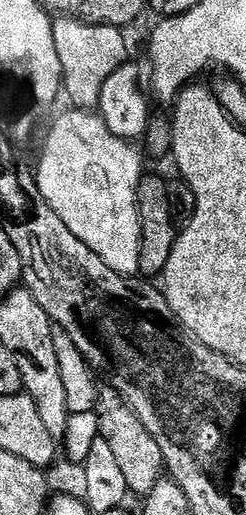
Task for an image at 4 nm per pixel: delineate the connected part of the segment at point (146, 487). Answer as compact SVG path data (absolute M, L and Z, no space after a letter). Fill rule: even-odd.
M110 386L100 387L95 413L100 426L99 438L110 445L111 452L114 453L115 460L118 461L119 468L126 477L129 492L133 496L136 494L137 497L148 495L158 485L158 481L166 475L162 449L158 449L158 441L154 441L150 433L146 433L146 425L138 421L134 409L130 409L127 401Z

